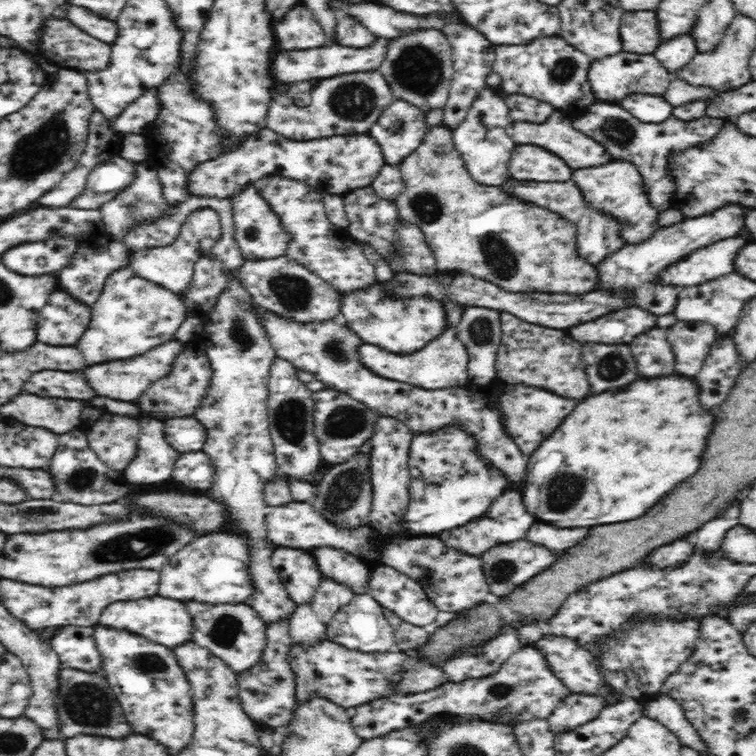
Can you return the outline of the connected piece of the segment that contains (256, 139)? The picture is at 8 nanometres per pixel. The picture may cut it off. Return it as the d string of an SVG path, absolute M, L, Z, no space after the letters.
M264 127L248 135L234 150L198 164L190 172L188 186L189 192L199 198L226 199L238 196L262 177L280 175L300 180L323 193L345 195L372 184L384 165L381 146L369 134L336 135L300 142L284 138Z

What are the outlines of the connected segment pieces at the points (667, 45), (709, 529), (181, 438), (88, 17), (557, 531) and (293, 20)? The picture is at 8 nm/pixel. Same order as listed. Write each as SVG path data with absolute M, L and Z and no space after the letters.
M682 34L682 36L662 41L654 55L662 63L662 66L668 69L672 78L674 72L687 66L696 52L697 46L693 37L690 34Z
M740 499L736 502L732 502L732 506L722 514L718 516L716 520L704 524L698 532L696 532L696 538L694 538L694 544L700 549L704 549L706 553L718 550L722 540L724 540L724 534L726 530L734 528L739 524L740 516Z
M172 418L164 422L164 434L178 452L198 452L206 440L206 430L196 418Z
M66 6L61 8L61 14L78 28L88 32L90 36L112 44L117 35L117 24L115 21L102 18L88 11L84 7Z
M534 524L528 532L528 540L550 550L566 550L586 538L588 528L554 528L550 524Z
M292 8L274 26L276 46L284 50L306 50L326 44L326 36L308 8Z

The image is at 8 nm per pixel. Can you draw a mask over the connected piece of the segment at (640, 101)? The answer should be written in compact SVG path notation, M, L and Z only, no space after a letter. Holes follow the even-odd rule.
M630 94L618 104L597 100L596 103L587 106L586 114L574 122L574 128L582 130L584 134L592 136L594 141L602 144L602 147L610 153L611 160L634 163L642 175L642 183L650 203L660 212L672 206L677 188L668 168L670 154L688 150L698 144L706 144L706 140L712 140L722 130L722 124L725 122L714 118L712 120L698 118L692 122L682 122L670 116L672 116L672 105L668 104L665 98L648 96L648 94ZM646 122L658 122L658 124L646 124Z

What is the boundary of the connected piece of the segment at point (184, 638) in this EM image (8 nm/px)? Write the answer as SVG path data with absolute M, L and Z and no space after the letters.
M160 595L144 600L125 600L109 604L102 610L100 625L122 631L132 632L148 640L162 644L173 650L192 640L192 617L182 601L172 600Z

